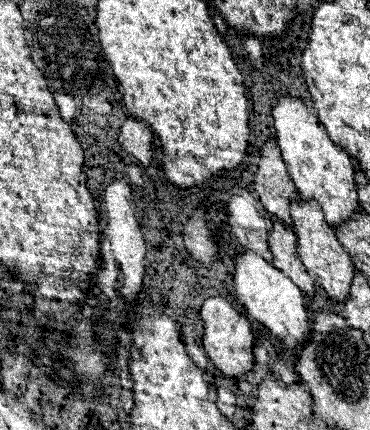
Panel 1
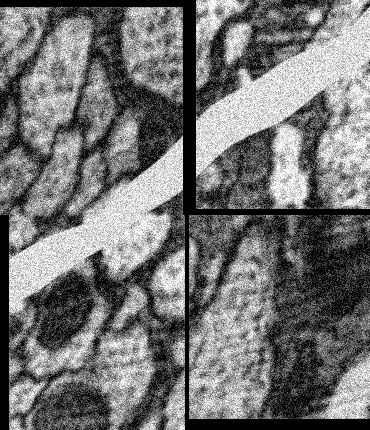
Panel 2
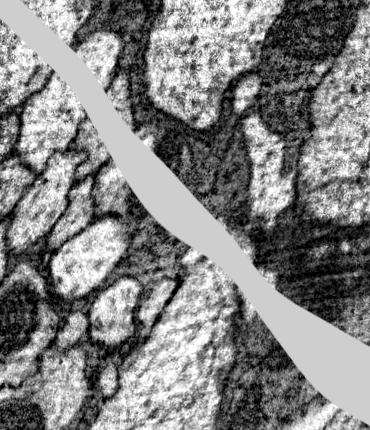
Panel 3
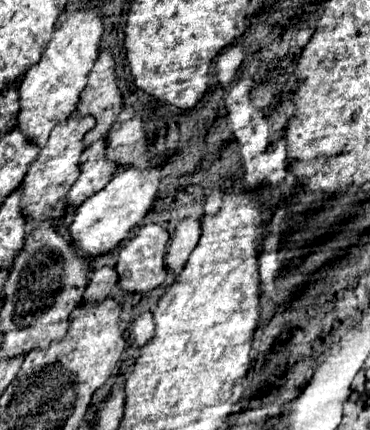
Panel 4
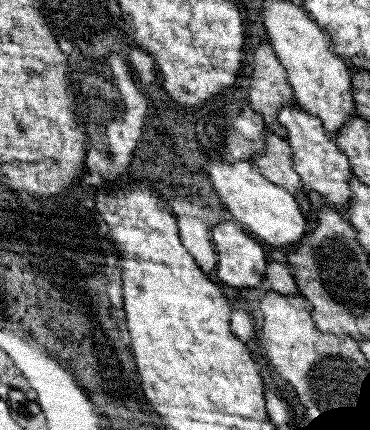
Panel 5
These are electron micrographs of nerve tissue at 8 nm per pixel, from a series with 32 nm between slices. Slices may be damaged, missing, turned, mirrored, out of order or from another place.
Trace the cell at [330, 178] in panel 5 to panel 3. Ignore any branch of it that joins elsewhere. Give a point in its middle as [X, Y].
[50, 197]

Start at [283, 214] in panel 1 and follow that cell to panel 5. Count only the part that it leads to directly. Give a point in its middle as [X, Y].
[268, 89]

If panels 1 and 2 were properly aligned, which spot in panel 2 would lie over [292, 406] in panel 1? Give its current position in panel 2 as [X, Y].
[114, 356]

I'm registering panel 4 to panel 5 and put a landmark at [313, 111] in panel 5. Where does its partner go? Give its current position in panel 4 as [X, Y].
[60, 115]

